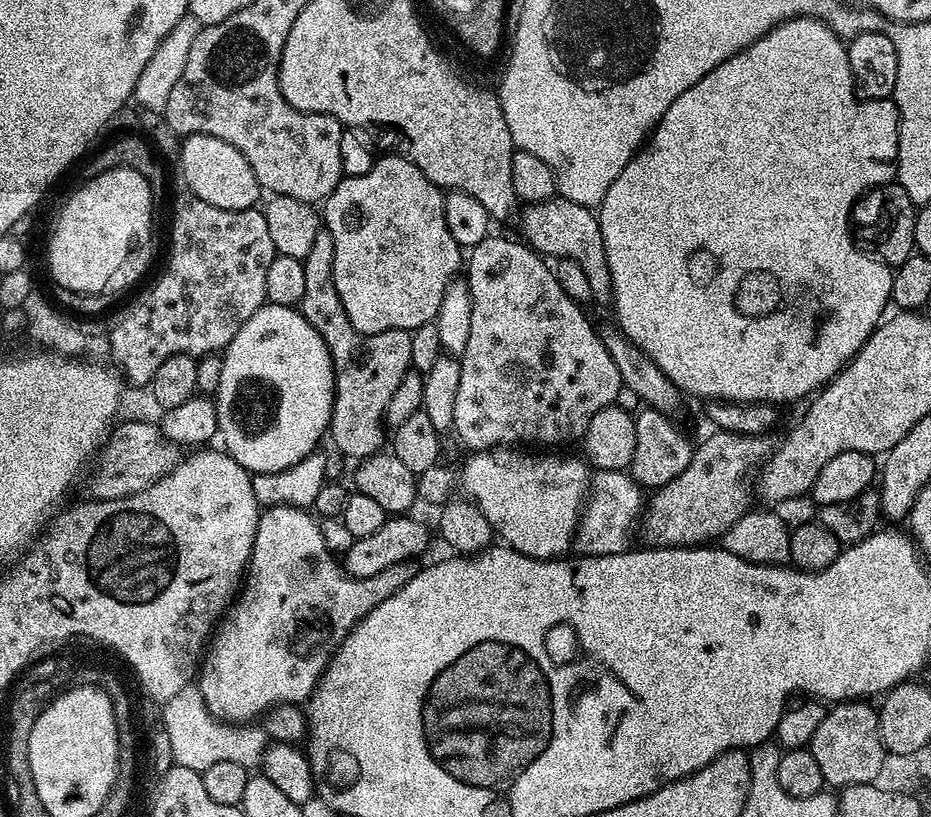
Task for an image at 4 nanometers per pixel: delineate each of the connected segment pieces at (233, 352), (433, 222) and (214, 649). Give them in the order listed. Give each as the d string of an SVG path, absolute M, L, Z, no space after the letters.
M264 303L256 313L247 320L238 330L238 334L234 334L234 338L229 342L228 347L222 352L222 378L218 378L218 386L214 393L216 401L216 417L218 418L218 440L221 440L223 451L234 458L234 462L238 462L249 474L257 472L277 472L278 470L286 470L290 466L294 466L298 462L302 462L302 458L311 456L313 452L321 447L320 439L325 439L328 432L328 424L332 421L332 400L336 397L334 390L334 366L330 358L330 350L326 346L326 342L322 342L322 338L318 334L318 330L314 330L314 326L310 326L310 322L306 322L306 318L295 307L287 308L286 306L278 306L277 304Z
M403 154L377 159L367 174L344 176L322 204L322 220L334 238L332 281L342 298L346 318L359 332L373 336L386 330L415 330L433 323L442 306L446 286L462 268L462 249L454 242L444 217L445 193Z
M290 506L264 508L242 591L217 623L198 668L198 687L212 715L220 721L243 725L263 717L278 704L303 705L353 626L378 602L406 586L417 571L417 561L407 560L382 570L382 574L354 578L342 570L341 561L327 548L321 521L311 511Z

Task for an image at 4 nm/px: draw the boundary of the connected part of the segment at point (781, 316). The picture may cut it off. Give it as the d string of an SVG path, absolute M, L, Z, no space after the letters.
M793 16L791 20L784 20L771 28L766 35L758 38L750 46L746 46L738 54L726 58L706 78L694 82L690 90L685 90L674 98L674 103L670 105L670 110L662 114L662 118L656 124L656 128L648 137L643 148L637 152L635 158L631 160L614 178L610 190L606 190L606 198L598 205L598 219L602 230L602 242L606 246L606 262L610 266L610 278L612 279L612 299L611 307L616 307L616 320L619 331L623 332L624 337L631 344L637 344L647 356L660 367L662 374L670 378L680 387L681 393L692 396L705 396L705 401L713 400L733 400L739 404L770 404L781 406L788 404L791 400L800 400L803 396L811 397L820 391L825 384L829 383L839 372L847 366L860 352L861 346L870 338L870 334L876 329L876 325L881 323L885 315L884 307L889 307L892 298L892 273L893 269L885 264L883 260L875 255L867 256L865 249L857 244L854 239L853 229L848 229L848 220L853 219L854 209L857 207L856 199L863 197L869 188L878 188L891 185L896 178L896 159L898 158L898 138L900 137L900 112L896 108L895 100L862 100L860 99L856 86L852 82L852 71L850 70L850 58L845 41L836 35L836 31L825 24L822 20L816 20L812 16Z

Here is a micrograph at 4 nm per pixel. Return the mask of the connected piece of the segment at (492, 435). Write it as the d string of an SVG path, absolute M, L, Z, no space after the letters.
M490 234L482 242L478 242L466 256L466 279L470 298L472 299L472 313L470 314L470 338L466 342L466 350L459 356L462 379L458 382L458 394L454 397L454 436L457 436L466 447L471 450L487 450L501 446L532 446L528 444L564 444L567 440L579 441L584 435L584 428L598 414L598 410L611 408L622 393L618 366L614 366L614 358L606 350L599 331L592 329L590 321L584 317L585 309L576 301L569 298L566 290L556 280L555 271L546 265L545 257L539 252L532 251L527 243L519 239L507 240L504 236Z

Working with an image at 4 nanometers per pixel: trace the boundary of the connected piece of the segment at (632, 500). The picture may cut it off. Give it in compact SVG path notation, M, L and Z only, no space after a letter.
M593 471L584 507L580 513L580 523L576 526L575 551L582 556L609 556L625 551L629 547L628 535L632 532L632 523L641 519L645 504L645 493L627 471Z

